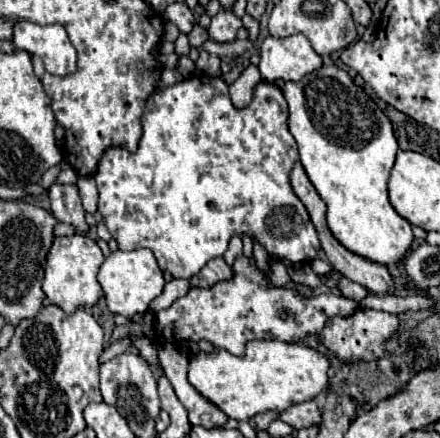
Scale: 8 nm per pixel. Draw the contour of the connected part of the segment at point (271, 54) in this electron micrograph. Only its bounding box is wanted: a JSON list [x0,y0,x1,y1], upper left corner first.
[259,35,323,83]

